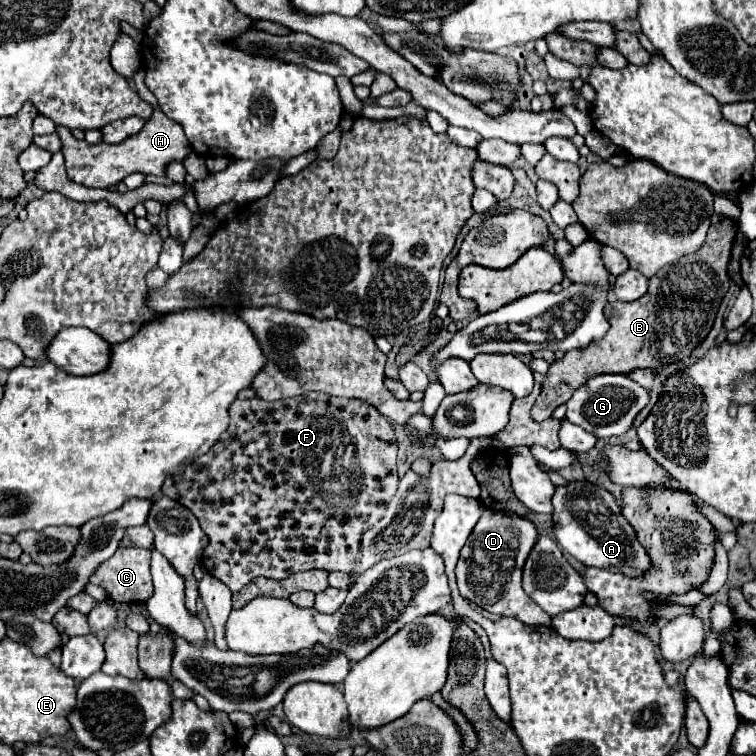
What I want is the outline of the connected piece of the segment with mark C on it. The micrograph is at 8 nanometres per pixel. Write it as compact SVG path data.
M119 548L99 570L95 570L91 582L105 588L115 602L145 602L153 594L149 562L149 550Z

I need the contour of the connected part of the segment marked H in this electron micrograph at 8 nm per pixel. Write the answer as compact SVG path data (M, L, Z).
M139 72L133 80L135 80L135 86L137 86L137 94L153 106L153 114L145 122L145 126L139 130L139 134L129 136L127 140L123 140L119 144L99 142L99 144L91 146L85 140L73 138L73 134L67 128L57 128L57 134L61 136L61 142L63 142L63 156L65 156L67 176L73 182L83 184L87 188L103 188L103 178L127 178L129 174L135 174L135 172L163 176L163 170L169 162L173 162L173 160L183 162L183 158L187 158L187 154L191 152L191 146L187 142L187 136L183 134L183 128L177 122L171 122L161 112L161 108L159 108L157 100L153 98L151 90L147 90L147 86L143 82L143 72Z

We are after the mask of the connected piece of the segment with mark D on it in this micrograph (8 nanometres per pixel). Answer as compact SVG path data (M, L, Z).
M485 510L479 518L479 524L471 532L471 538L467 538L455 568L461 596L497 616L517 618L527 626L551 626L551 616L531 602L521 588L521 570L531 546L535 544L535 538L537 528L529 518Z

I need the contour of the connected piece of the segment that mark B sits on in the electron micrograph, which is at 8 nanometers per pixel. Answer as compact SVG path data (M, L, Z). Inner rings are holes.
M713 214L705 244L695 254L659 270L659 274L649 280L649 290L643 298L633 302L609 302L605 306L605 314L611 324L609 332L601 340L591 342L581 350L571 350L561 360L553 362L553 368L547 372L543 382L543 394L533 406L533 418L549 418L553 410L567 402L591 376L615 372L627 374L637 368L655 368L687 358L691 350L709 334L719 304L729 290L727 266L737 230L737 220Z

